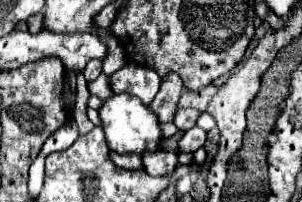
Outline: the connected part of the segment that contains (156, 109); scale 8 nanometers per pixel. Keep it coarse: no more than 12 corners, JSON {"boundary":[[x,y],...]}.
{"boundary":[[179,75],[161,83],[149,103],[161,123],[173,121],[177,101],[183,93]]}

